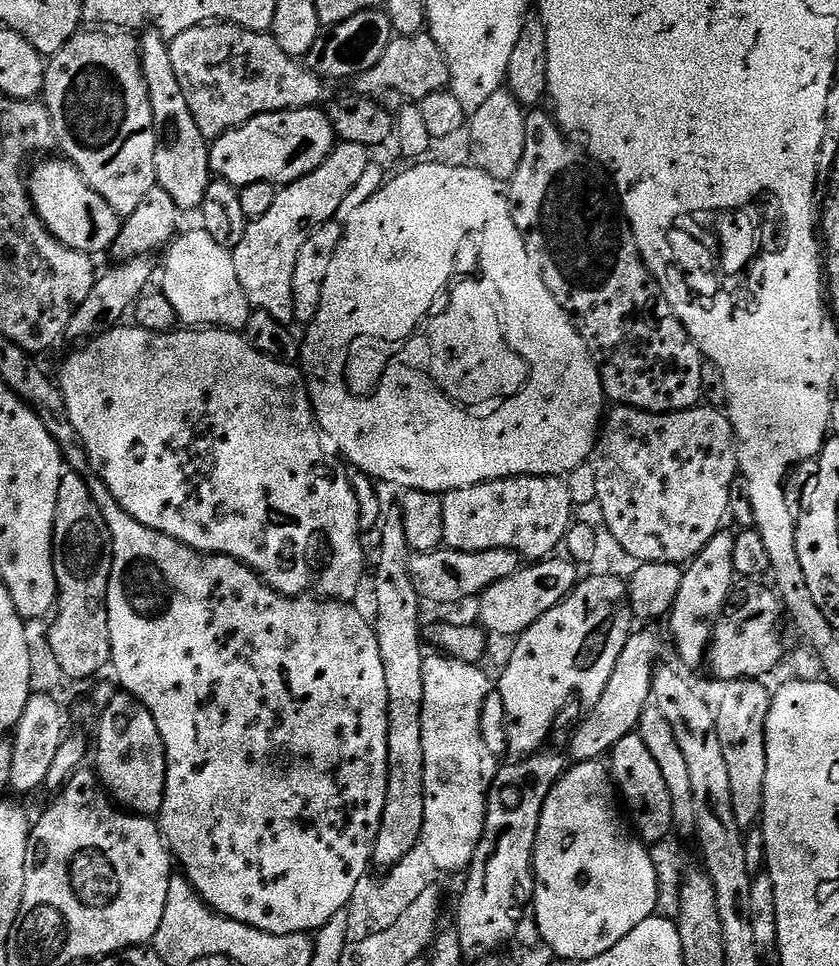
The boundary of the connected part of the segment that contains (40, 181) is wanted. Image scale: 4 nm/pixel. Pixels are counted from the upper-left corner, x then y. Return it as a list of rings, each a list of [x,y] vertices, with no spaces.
[[[59,159],[48,160],[33,176],[31,173],[30,191],[36,212],[50,234],[54,234],[54,238],[58,238],[58,242],[62,242],[67,248],[89,254],[107,253],[120,233],[120,213],[112,209],[110,202],[106,202],[102,194],[94,191],[71,160]]]

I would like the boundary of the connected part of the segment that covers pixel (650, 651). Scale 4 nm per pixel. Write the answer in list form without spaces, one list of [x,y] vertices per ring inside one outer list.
[[[638,632],[629,635],[626,646],[614,666],[614,674],[610,674],[610,682],[606,682],[606,690],[602,690],[602,698],[598,698],[598,702],[587,709],[588,717],[573,734],[573,761],[607,757],[615,744],[639,729],[644,709],[649,707],[652,698],[652,675],[658,667],[656,659],[660,656],[660,640],[652,632]]]

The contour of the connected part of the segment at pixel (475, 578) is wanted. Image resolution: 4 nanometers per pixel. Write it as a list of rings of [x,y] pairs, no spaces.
[[[441,546],[435,552],[417,552],[410,560],[410,574],[414,590],[421,601],[432,604],[460,604],[463,600],[475,601],[494,582],[510,578],[522,567],[520,553],[509,548],[495,548],[485,552],[456,552]]]

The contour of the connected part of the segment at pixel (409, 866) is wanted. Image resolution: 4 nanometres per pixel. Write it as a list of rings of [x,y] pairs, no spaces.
[[[419,843],[392,869],[394,878],[382,881],[376,880],[375,875],[371,873],[363,875],[355,886],[351,902],[346,909],[349,914],[350,936],[359,938],[392,928],[402,913],[417,901],[423,892],[439,883],[441,874],[431,858],[431,853],[427,852],[424,844]]]

